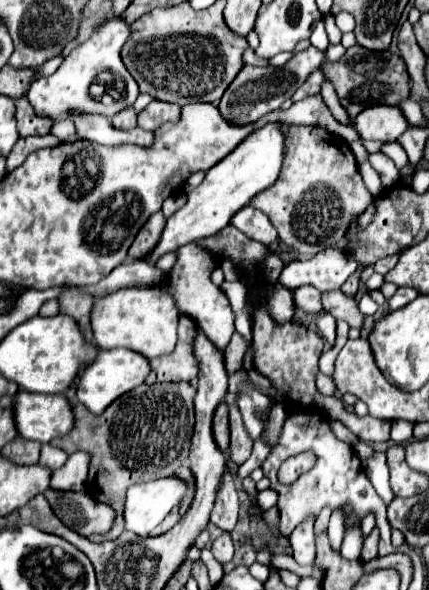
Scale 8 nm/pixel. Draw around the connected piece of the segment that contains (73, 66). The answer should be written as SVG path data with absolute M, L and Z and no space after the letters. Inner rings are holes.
M113 18L109 22L105 22L87 42L83 42L81 46L77 46L67 58L65 62L57 68L55 74L51 76L45 76L45 78L39 78L37 82L31 84L31 90L27 94L31 106L35 108L35 112L39 112L39 116L45 116L49 120L59 120L63 116L69 116L69 114L101 114L101 116L115 116L117 112L121 112L123 108L131 106L135 102L135 98L139 96L139 86L135 84L133 76L127 72L127 68L123 66L121 62L121 48L123 44L127 42L131 34L131 28L129 24L125 24L121 18ZM103 70L109 70L113 74L121 74L123 82L125 82L125 92L121 100L117 100L113 106L103 106L101 102L95 102L91 96L89 96L89 86L91 82L95 80L95 76Z

